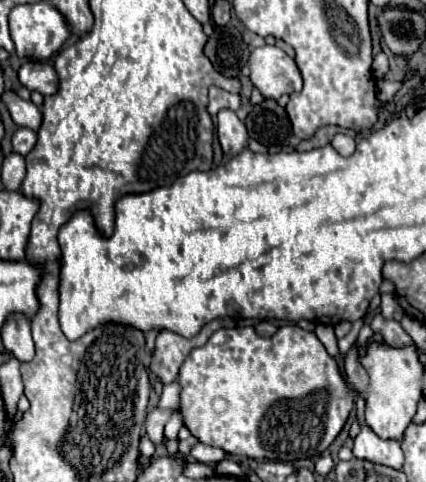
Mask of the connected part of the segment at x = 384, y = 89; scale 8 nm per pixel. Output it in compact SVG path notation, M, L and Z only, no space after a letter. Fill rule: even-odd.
M381 79L377 81L377 98L381 103L390 101L401 87L401 81L388 81Z

